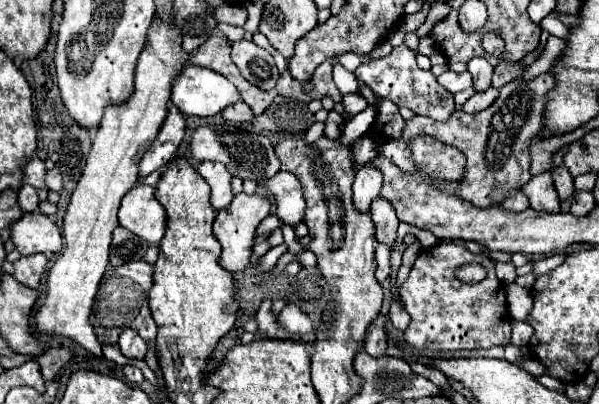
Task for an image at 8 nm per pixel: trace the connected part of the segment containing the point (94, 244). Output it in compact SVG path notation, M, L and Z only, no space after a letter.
M151 25L135 71L135 91L127 103L105 109L101 127L87 157L87 165L67 205L63 217L65 245L55 265L49 269L47 295L35 313L35 325L39 333L71 339L89 353L97 357L101 355L101 343L95 335L89 315L99 283L109 265L111 233L119 225L117 211L123 195L137 183L139 155L143 155L157 137L167 115L171 81L175 73L179 73L179 69L187 63L187 59L189 55L181 49L181 35L173 25Z

